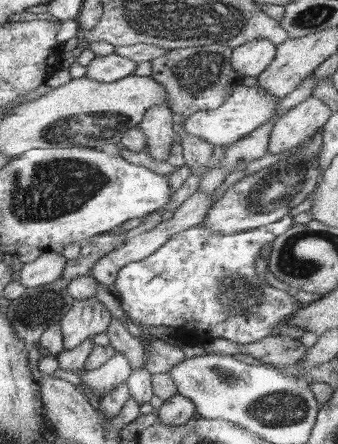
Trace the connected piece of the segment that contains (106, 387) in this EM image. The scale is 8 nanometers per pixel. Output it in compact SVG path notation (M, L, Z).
M116 352L113 358L105 362L99 368L85 371L81 382L89 386L95 398L102 396L103 392L113 390L117 385L126 382L132 373L127 356L122 352Z

